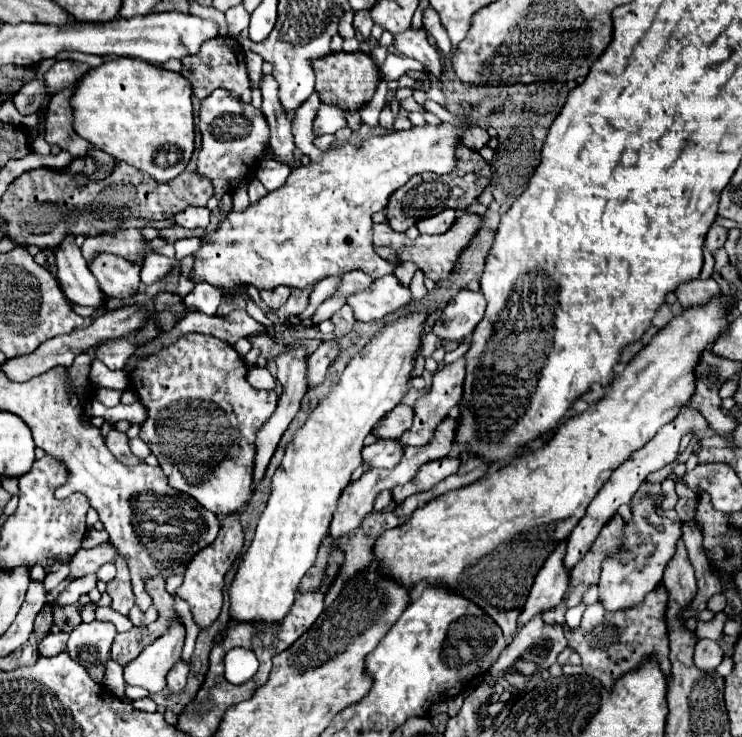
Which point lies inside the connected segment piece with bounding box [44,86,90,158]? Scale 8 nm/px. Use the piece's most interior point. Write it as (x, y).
(59, 131)

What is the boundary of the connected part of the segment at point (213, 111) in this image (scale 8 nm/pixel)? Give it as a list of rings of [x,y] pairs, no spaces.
[[[214,90],[212,96],[202,100],[200,134],[202,148],[196,160],[198,172],[212,180],[214,198],[218,200],[226,194],[226,190],[234,190],[242,176],[255,170],[254,166],[258,166],[258,160],[268,146],[268,124],[264,114],[258,108],[250,108],[250,104],[230,96],[226,90]]]

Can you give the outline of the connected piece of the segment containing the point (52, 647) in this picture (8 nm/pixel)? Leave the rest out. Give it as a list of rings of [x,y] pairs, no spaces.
[[[50,632],[50,634],[38,644],[40,656],[56,656],[56,654],[64,652],[64,650],[66,650],[66,640],[68,640],[68,634],[66,634],[66,632]]]

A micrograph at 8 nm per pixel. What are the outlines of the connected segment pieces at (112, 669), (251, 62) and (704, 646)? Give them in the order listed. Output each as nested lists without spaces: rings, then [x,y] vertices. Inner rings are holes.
[[[111,658],[106,663],[103,684],[111,694],[120,700],[124,699],[126,683],[123,678],[123,667]]]
[[[246,52],[246,62],[248,62],[248,74],[250,74],[250,80],[254,84],[254,88],[260,88],[260,82],[262,82],[262,58],[254,52]]]
[[[698,640],[694,652],[694,664],[700,670],[714,670],[724,658],[724,652],[716,640]]]

